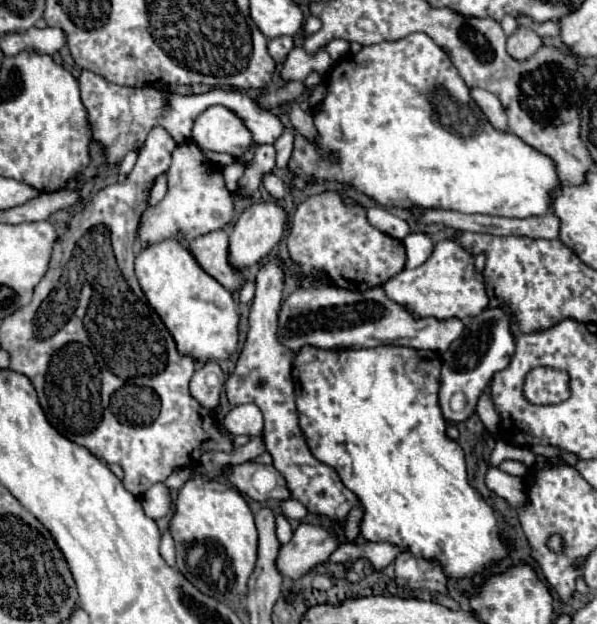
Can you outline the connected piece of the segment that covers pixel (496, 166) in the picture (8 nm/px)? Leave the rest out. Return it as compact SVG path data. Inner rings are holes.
M411 33L399 41L383 41L377 45L367 45L359 53L353 55L353 59L341 59L333 65L329 79L327 79L327 95L321 101L321 107L313 111L313 123L317 129L317 139L313 145L311 139L303 135L295 135L293 155L287 165L293 185L297 189L307 189L313 179L325 179L325 181L337 181L345 187L357 189L357 193L363 193L371 197L375 203L387 207L387 209L443 209L443 211L459 211L459 213L485 213L485 215L499 215L499 217L531 217L531 215L543 215L549 211L549 191L557 187L561 181L555 173L553 161L545 157L543 153L537 153L533 147L525 145L517 135L503 133L491 127L487 117L481 113L479 105L471 97L471 89L461 79L459 71L447 57L447 53L425 33ZM329 155L335 155L335 161L329 161Z

